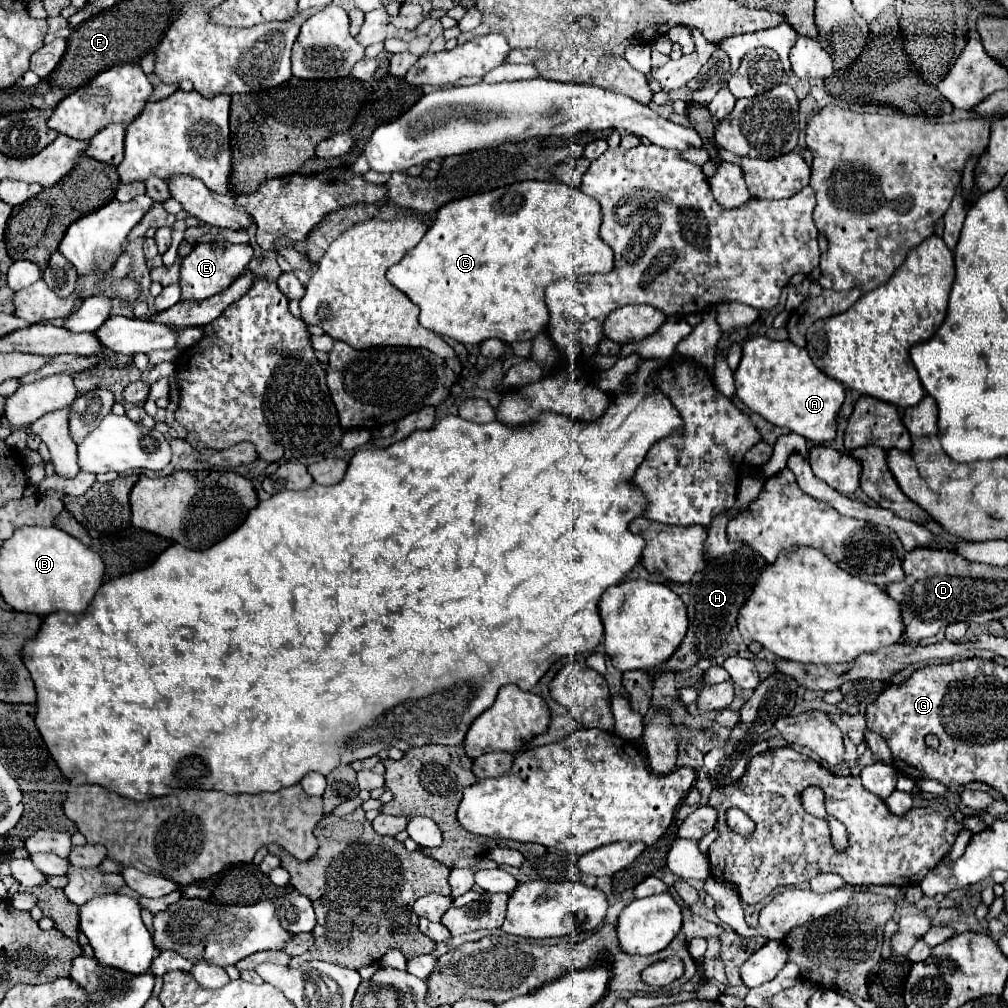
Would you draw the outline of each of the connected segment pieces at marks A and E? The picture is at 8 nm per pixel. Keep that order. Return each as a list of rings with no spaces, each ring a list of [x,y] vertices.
[[[755,337],[743,345],[743,357],[735,371],[737,397],[763,419],[785,427],[815,443],[831,443],[837,435],[837,413],[845,401],[843,385],[821,373],[807,349],[791,341]]]
[[[211,241],[199,243],[193,251],[181,261],[181,300],[203,301],[213,297],[215,293],[225,291],[241,273],[247,271],[247,265],[253,257],[251,245],[233,245],[227,241]]]

